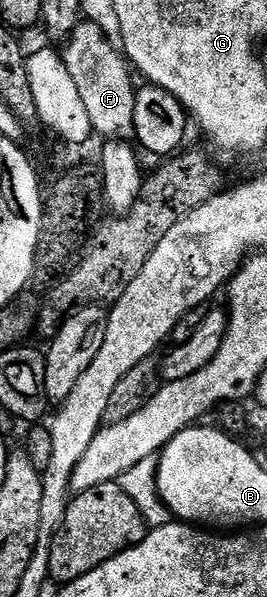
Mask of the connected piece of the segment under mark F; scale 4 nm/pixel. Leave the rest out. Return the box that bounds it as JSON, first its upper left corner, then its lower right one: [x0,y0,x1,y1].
[63,20,136,140]

